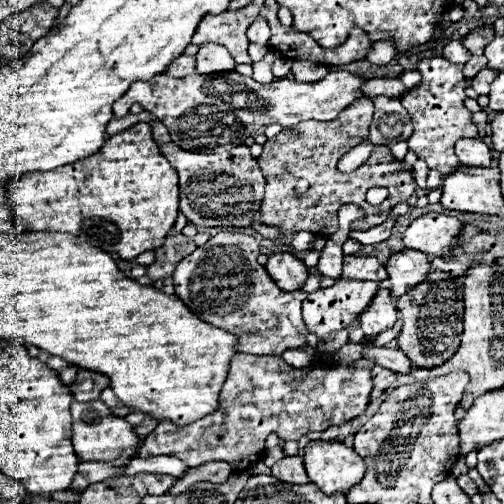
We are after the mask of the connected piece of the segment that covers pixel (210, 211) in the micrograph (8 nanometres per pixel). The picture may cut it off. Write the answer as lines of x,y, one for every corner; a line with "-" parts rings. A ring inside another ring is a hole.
162,144
160,152
180,176
180,212
190,224
202,228
244,228
252,224
266,180
248,146
240,144
222,152
184,152
176,144

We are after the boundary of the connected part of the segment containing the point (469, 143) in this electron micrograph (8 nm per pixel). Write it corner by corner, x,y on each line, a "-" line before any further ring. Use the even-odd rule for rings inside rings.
462,138
456,142
456,156
464,166
490,166
492,150
482,138

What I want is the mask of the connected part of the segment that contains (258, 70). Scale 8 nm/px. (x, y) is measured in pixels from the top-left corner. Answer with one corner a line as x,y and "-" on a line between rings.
271,49
268,54
259,62
253,63
253,75
254,80
261,84
269,84
274,80
272,74
272,64
277,58
278,53

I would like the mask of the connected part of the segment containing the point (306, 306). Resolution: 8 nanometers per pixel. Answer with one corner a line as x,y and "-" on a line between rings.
340,278
334,286
308,294
306,300
302,302
302,316
304,316
304,324
308,332
322,338
332,332
350,328
354,320
360,316
360,312
364,312
364,306
372,302
372,294
376,294
378,286
380,286
378,282
358,282
358,280

